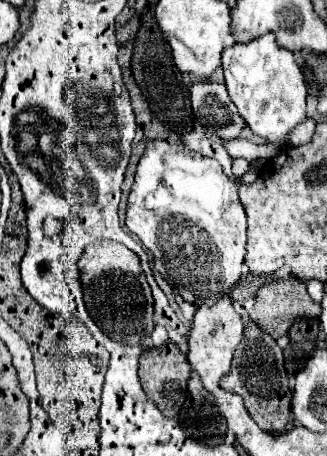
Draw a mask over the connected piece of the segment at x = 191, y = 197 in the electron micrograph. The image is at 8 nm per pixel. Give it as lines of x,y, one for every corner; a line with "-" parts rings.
150,140
138,162
136,180
128,196
126,226
154,254
154,268
162,278
194,306
212,306
240,280
246,254
246,214
238,200
238,180
226,176
214,158
192,152
182,144

